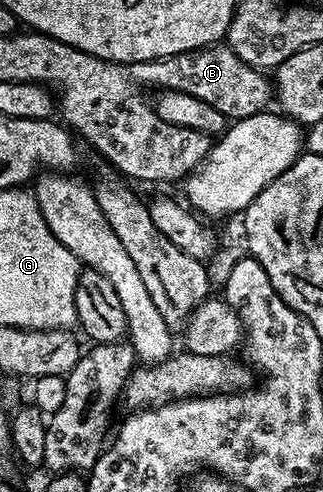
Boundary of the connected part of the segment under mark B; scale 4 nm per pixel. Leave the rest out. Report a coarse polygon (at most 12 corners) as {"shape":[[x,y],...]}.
{"shape":[[226,43],[134,65],[155,90],[201,98],[244,120],[273,84]]}

